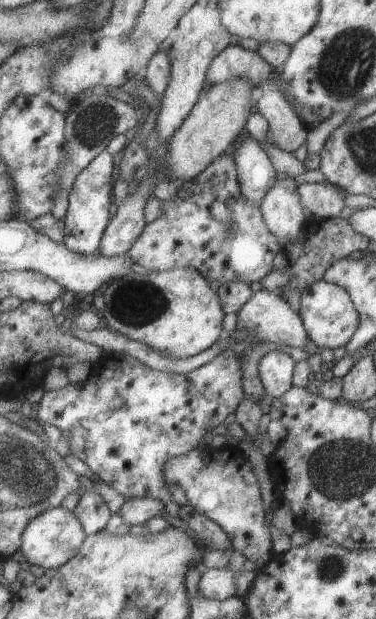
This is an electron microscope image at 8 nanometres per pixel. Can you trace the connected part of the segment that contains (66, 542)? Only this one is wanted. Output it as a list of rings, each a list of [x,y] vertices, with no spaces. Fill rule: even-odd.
[[[63,506],[54,507],[33,518],[29,528],[25,530],[21,551],[30,564],[40,565],[46,570],[57,569],[70,562],[81,552],[87,536],[82,521],[75,511],[68,510]]]

